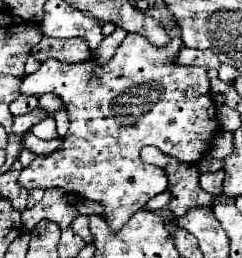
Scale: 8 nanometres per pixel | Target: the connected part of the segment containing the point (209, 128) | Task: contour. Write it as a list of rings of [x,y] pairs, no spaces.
[[[167,28],[167,32],[171,36],[171,44],[165,48],[155,48],[139,34],[127,34],[115,56],[107,64],[97,64],[95,58],[83,64],[61,64],[59,60],[47,60],[37,72],[23,78],[21,92],[25,96],[41,96],[45,92],[57,94],[65,102],[71,126],[63,136],[63,144],[59,150],[49,156],[37,156],[19,174],[21,188],[61,188],[67,194],[83,196],[83,200],[95,200],[105,208],[103,218],[111,226],[111,232],[119,232],[137,210],[141,210],[153,196],[167,190],[165,170],[155,164],[141,162],[139,152],[143,146],[157,146],[163,154],[175,156],[185,164],[195,164],[211,152],[213,138],[219,134],[219,124],[215,116],[217,108],[209,96],[207,70],[197,66],[169,64],[169,56],[177,54],[183,42],[179,28]]]

